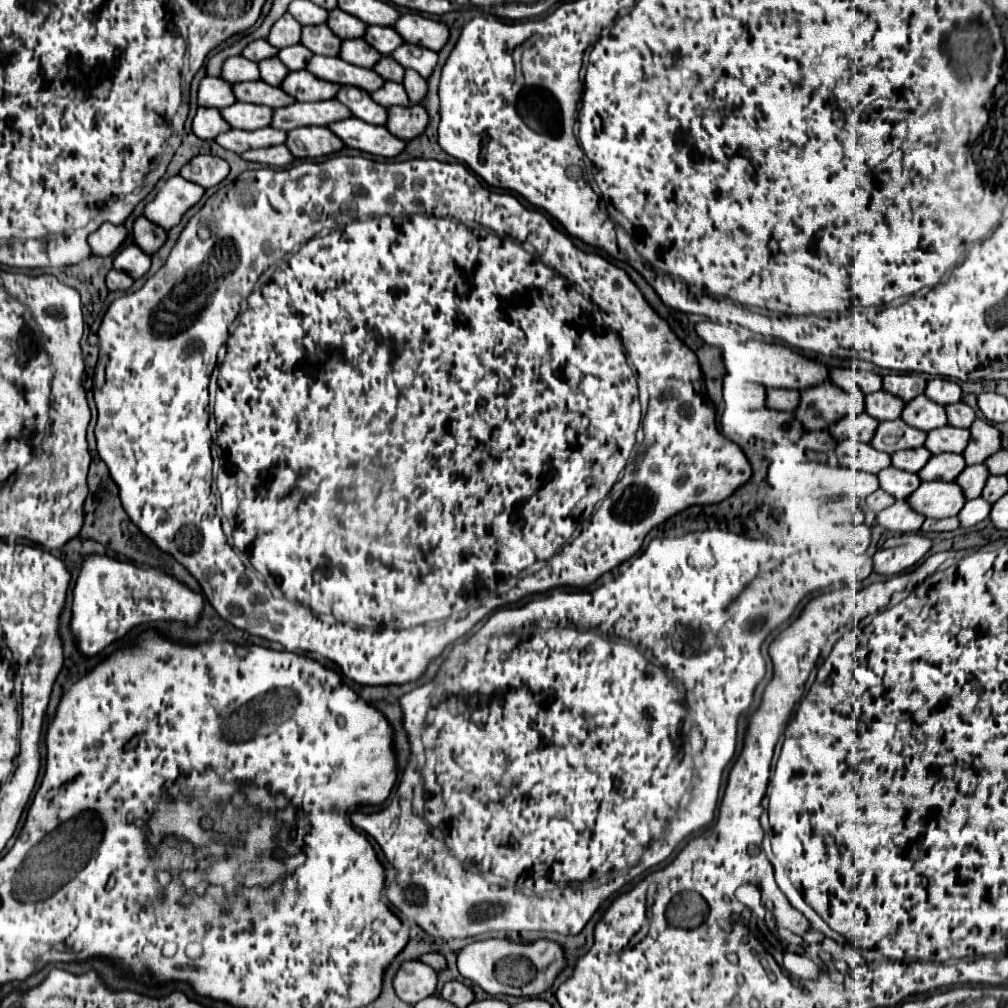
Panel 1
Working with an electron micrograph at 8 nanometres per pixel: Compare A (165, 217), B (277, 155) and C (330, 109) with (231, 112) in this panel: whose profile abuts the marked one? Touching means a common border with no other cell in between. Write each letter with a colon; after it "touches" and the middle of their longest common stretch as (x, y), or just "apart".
A: apart
B: apart
C: touches (272, 117)

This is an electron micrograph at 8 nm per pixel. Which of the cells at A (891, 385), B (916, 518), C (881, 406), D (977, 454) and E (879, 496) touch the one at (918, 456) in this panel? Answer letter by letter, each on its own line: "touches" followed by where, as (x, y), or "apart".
A: apart
B: apart
C: apart
D: apart
E: apart

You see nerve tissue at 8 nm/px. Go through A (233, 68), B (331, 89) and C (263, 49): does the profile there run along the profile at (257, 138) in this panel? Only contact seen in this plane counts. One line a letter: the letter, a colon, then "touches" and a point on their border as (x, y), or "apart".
A: apart
B: apart
C: apart

